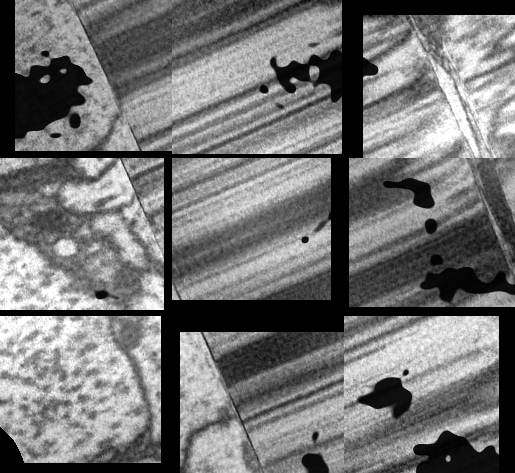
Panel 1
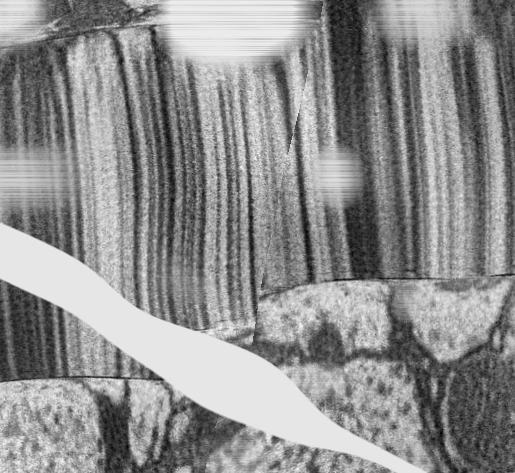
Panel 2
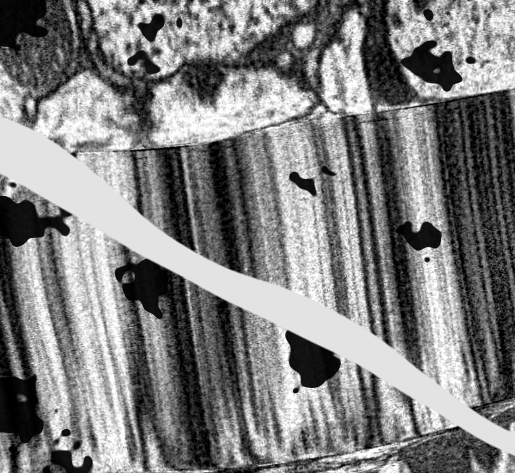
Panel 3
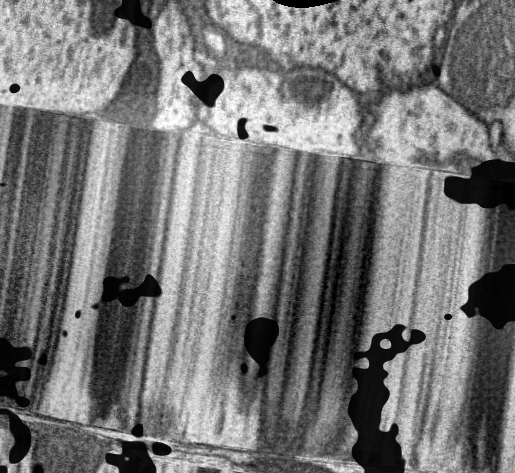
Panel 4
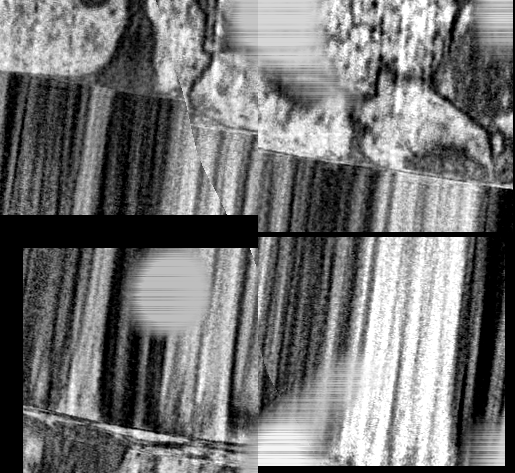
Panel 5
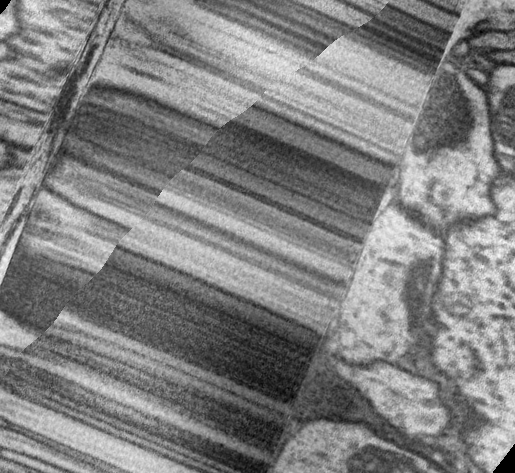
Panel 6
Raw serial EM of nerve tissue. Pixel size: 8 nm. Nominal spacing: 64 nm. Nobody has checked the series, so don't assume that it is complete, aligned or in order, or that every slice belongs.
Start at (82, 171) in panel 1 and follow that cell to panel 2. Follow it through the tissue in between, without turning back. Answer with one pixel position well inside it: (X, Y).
(113, 390)

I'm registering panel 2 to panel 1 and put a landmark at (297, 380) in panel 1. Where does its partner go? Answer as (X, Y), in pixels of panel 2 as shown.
(403, 210)

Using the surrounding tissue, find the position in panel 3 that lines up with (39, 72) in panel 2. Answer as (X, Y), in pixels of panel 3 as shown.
(502, 368)

